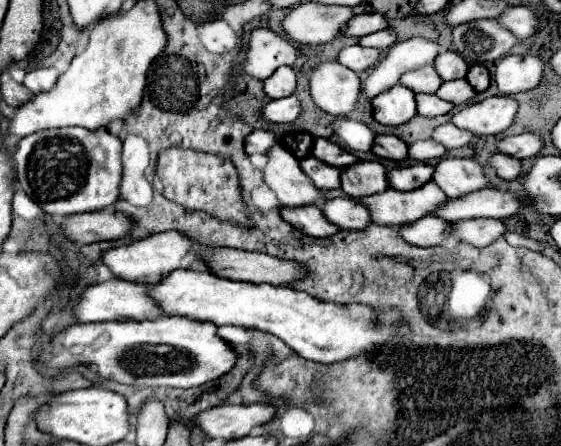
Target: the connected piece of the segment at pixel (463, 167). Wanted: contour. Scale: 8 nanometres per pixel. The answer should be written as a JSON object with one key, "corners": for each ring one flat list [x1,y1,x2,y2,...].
{"corners":[[442,159,436,165,432,181,448,197,464,197,476,189,492,189,492,181,484,175,484,167,476,159]]}

